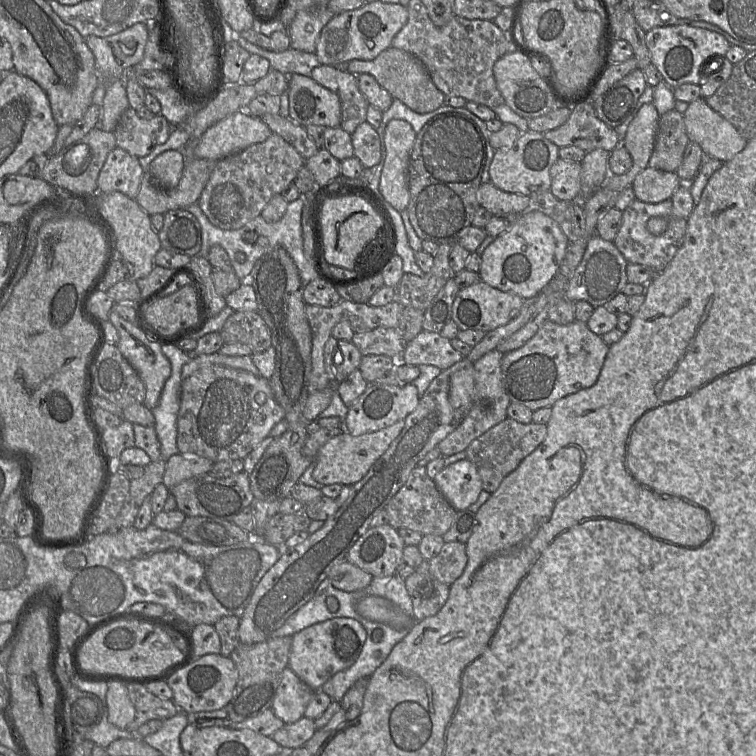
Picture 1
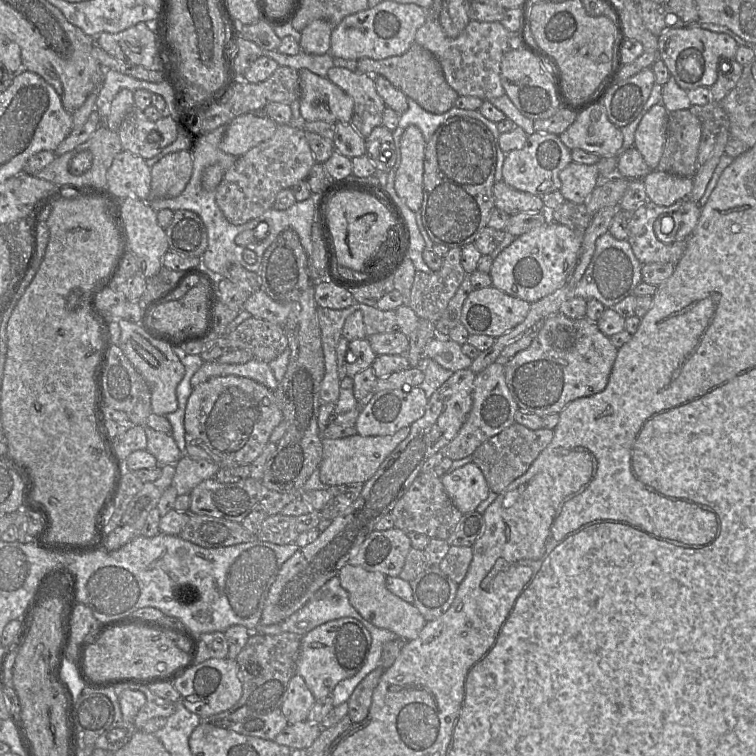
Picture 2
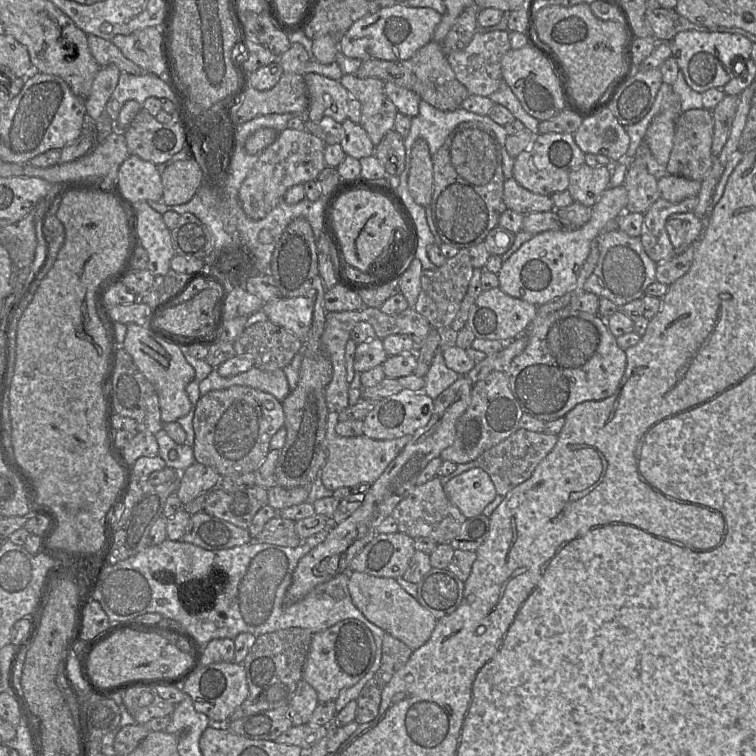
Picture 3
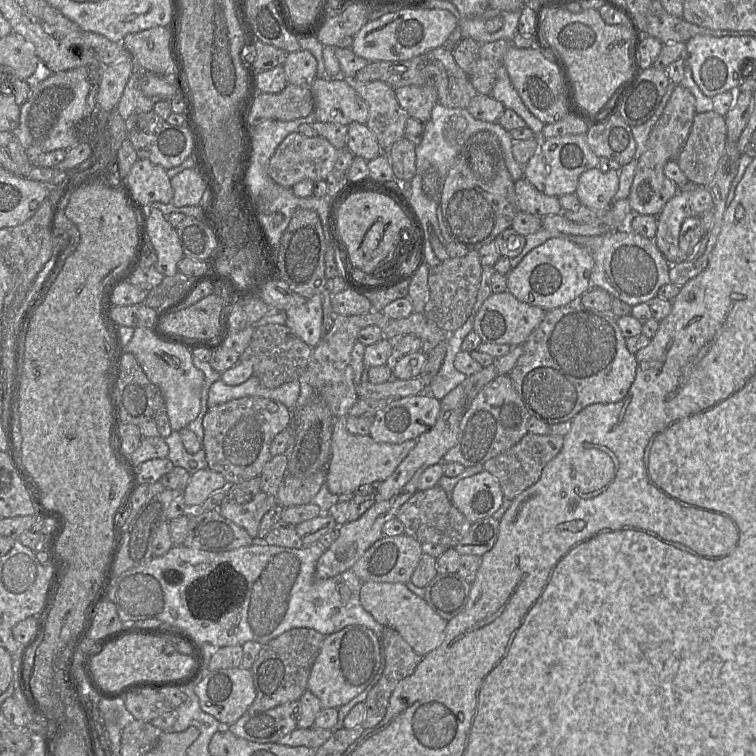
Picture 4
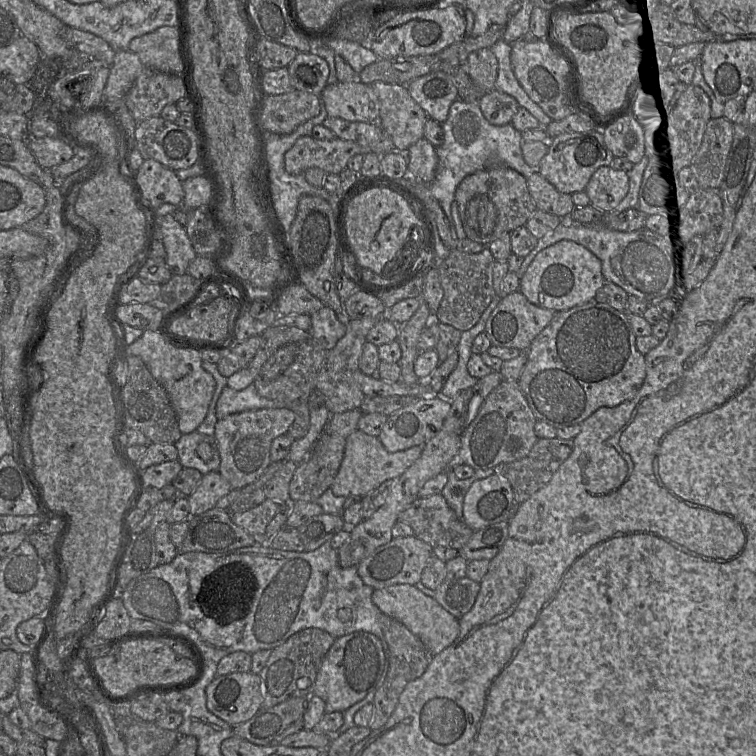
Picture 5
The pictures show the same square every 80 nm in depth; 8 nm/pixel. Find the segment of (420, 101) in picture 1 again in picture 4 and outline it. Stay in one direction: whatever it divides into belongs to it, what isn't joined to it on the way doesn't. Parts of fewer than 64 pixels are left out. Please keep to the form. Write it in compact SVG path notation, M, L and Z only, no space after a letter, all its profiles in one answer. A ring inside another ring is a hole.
M444 46L408 60L370 62L356 73L355 78L360 82L383 81L393 88L430 85L437 91L438 103L452 108L467 108L472 98L479 94L456 62L452 50Z

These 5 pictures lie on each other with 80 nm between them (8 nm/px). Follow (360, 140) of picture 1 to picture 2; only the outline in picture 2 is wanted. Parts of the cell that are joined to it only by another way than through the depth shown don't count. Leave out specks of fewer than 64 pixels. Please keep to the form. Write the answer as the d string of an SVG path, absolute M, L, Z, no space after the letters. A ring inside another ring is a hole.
M384 126L375 127L365 138L366 156L368 156L377 171L388 173L399 165L399 149L393 138L393 133Z

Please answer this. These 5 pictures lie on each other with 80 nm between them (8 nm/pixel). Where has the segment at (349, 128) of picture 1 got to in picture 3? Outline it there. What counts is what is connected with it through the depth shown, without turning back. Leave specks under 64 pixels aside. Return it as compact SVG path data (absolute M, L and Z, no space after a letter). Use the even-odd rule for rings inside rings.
M343 74L339 82L360 102L359 125L367 132L376 146L394 127L398 113L395 105L384 93L384 81L378 78L359 78L353 74Z

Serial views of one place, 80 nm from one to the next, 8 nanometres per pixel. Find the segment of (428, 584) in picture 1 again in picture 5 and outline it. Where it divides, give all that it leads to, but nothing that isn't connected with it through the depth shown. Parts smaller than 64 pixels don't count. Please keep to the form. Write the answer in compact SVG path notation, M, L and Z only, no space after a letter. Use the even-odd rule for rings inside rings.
M468 577L444 580L439 587L434 590L434 599L447 612L456 619L460 619L469 612L477 598L480 584Z

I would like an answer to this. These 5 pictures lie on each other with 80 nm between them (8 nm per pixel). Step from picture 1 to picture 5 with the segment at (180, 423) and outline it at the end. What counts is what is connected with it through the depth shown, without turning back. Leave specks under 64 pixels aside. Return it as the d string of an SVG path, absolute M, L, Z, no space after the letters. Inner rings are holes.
M288 408L248 410L218 419L213 435L220 458L217 472L234 490L253 484L272 462L270 459L272 441L278 436L287 434L294 420L295 413Z

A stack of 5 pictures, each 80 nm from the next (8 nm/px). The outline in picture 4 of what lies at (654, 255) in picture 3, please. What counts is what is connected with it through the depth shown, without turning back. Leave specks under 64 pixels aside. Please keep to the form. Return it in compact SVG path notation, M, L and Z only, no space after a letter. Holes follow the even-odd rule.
M707 186L686 192L678 192L657 216L658 225L654 242L666 260L672 265L682 262L686 249L679 247L682 223L689 217L701 217L714 207L713 197Z

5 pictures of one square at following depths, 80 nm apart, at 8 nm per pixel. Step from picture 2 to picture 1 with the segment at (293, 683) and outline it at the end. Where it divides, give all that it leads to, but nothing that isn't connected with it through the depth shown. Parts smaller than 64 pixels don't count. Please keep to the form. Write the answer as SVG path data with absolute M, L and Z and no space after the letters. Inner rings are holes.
M287 667L281 673L280 683L275 691L271 711L284 724L292 724L304 717L310 702L311 690L293 671Z

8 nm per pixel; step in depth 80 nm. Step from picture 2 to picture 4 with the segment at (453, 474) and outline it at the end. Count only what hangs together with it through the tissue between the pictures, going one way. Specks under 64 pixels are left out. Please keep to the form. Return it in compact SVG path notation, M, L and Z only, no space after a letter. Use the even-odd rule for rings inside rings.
M485 470L475 475L461 478L455 485L449 499L470 523L483 518L500 518L508 507L505 504L504 494L498 479Z

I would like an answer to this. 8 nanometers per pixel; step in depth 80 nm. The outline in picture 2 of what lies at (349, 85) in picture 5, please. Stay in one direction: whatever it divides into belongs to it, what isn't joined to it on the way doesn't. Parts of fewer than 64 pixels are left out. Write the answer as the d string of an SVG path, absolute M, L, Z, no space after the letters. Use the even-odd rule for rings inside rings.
M298 70L298 72L299 72L300 96L297 101L290 104L293 120L296 121L296 126L291 126L291 127L301 128L301 124L303 124L304 122L314 122L314 121L325 121L325 122L329 122L329 123L336 123L336 122L350 123L352 116L353 116L354 102L353 102L353 99L348 94L346 94L341 88L336 86L334 83L329 81L326 77L318 76L318 75L310 72L309 70Z

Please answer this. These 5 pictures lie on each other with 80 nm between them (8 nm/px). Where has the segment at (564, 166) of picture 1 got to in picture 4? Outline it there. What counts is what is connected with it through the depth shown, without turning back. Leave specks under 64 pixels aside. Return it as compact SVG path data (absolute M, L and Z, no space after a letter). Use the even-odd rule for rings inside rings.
M592 168L579 177L575 194L582 205L601 213L610 207L618 189L618 171Z

